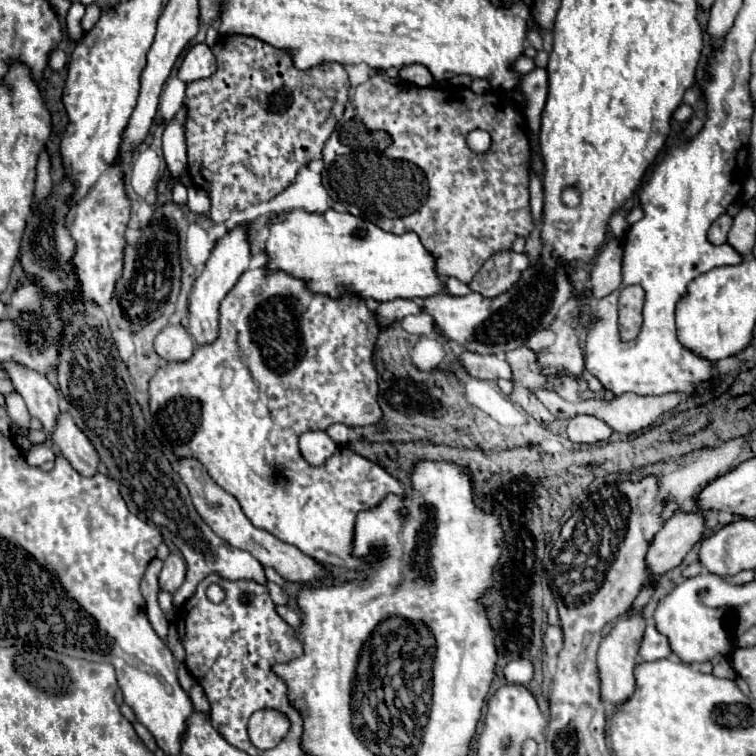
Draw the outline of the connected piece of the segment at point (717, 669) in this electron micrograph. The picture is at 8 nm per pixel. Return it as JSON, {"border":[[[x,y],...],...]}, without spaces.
{"border":[[[723,657],[715,667],[713,667],[713,673],[717,675],[717,677],[727,677],[727,679],[735,679],[735,671],[733,671],[733,667],[731,667],[731,661],[729,661],[729,657]]]}

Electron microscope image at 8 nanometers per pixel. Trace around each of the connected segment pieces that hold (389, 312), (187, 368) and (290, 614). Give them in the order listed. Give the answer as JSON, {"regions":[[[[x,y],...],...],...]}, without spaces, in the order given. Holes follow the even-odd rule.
{"regions":[[[[393,299],[393,301],[381,303],[375,313],[377,313],[379,323],[381,323],[381,327],[383,327],[383,323],[391,323],[391,321],[395,321],[395,319],[401,321],[401,319],[407,317],[407,315],[423,313],[423,307],[417,305],[417,303],[411,301],[411,299]]],[[[267,267],[261,269],[249,269],[245,271],[239,281],[235,283],[235,287],[225,295],[225,299],[221,301],[219,307],[219,335],[213,343],[205,343],[205,345],[197,345],[193,351],[193,357],[187,361],[171,361],[165,367],[161,367],[157,371],[157,375],[151,379],[149,383],[149,395],[151,395],[151,413],[153,413],[153,429],[155,435],[177,455],[177,457],[195,457],[199,459],[205,469],[209,471],[209,475],[213,477],[213,481],[217,485],[221,485],[225,491],[229,491],[231,495],[237,497],[243,513],[247,515],[247,519],[259,527],[265,529],[269,533],[273,533],[275,537],[279,537],[281,541],[295,545],[299,551],[303,551],[305,555],[313,557],[319,563],[331,563],[331,565],[339,565],[339,567],[347,567],[347,569],[363,569],[363,559],[355,559],[351,555],[351,531],[355,529],[355,515],[359,511],[365,511],[367,507],[375,507],[381,499],[385,499],[385,495],[389,493],[397,493],[403,495],[405,487],[393,479],[381,465],[353,453],[353,451],[337,451],[331,459],[325,461],[325,465],[321,467],[313,467],[309,465],[297,445],[297,439],[303,431],[311,431],[311,429],[327,429],[333,423],[343,423],[347,427],[357,427],[357,425],[377,425],[381,419],[381,411],[379,411],[379,403],[377,403],[377,393],[379,393],[379,385],[377,385],[377,371],[375,365],[371,363],[371,355],[373,355],[373,347],[375,347],[375,339],[379,335],[379,327],[375,321],[373,311],[365,305],[363,299],[359,299],[357,295],[341,295],[341,297],[329,297],[329,295],[321,295],[321,293],[313,293],[307,289],[307,283],[303,279],[291,277],[285,271],[271,271]],[[249,365],[261,365],[261,373],[257,371],[257,379],[253,377]],[[261,401],[261,413],[255,413],[255,407]]],[[[279,605],[279,607],[277,607],[277,613],[279,613],[291,627],[295,627],[295,623],[299,623],[299,613],[297,613],[293,607],[289,607],[289,605]]]]}

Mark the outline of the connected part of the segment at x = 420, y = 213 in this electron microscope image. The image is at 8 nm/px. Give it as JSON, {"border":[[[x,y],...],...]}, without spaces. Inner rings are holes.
{"border":[[[377,73],[355,89],[333,135],[325,143],[323,161],[323,185],[337,203],[343,203],[351,215],[355,215],[355,207],[359,207],[363,219],[373,221],[385,231],[415,231],[427,251],[435,255],[437,271],[443,277],[457,277],[469,283],[495,251],[507,251],[515,237],[527,237],[533,229],[529,209],[527,121],[513,101],[499,91],[483,95],[475,95],[467,87],[411,87],[399,91]],[[473,129],[483,129],[491,135],[487,153],[479,155],[467,147],[467,133]]]}

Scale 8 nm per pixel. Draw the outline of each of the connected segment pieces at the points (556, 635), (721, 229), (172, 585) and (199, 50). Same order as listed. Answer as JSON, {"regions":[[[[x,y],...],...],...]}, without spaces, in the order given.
{"regions":[[[[547,627],[543,637],[543,649],[549,657],[555,657],[563,647],[563,631],[561,627]]],[[[721,215],[709,229],[707,233],[707,239],[713,243],[713,245],[723,245],[727,243],[727,233],[731,229],[731,223],[733,223],[733,217],[729,215]]],[[[171,553],[165,559],[165,565],[163,565],[161,575],[159,575],[159,589],[175,593],[181,587],[181,583],[185,581],[185,571],[187,571],[187,567],[185,567],[183,557]]],[[[193,45],[179,67],[179,79],[183,83],[193,83],[205,79],[207,75],[215,73],[215,57],[207,45]]]]}

